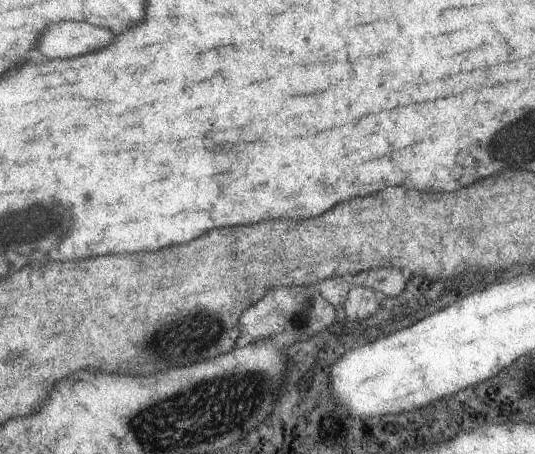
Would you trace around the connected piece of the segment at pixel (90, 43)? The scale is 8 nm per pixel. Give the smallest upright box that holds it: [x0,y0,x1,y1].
[40,22,114,58]

